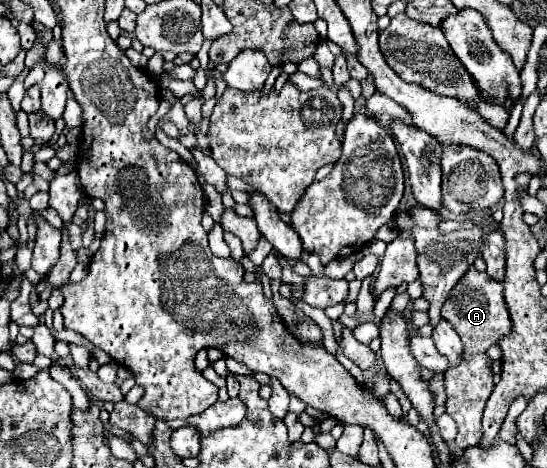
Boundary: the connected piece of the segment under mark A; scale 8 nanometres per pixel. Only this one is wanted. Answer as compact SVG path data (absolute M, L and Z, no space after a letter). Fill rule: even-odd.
M471 268L451 290L447 302L441 308L441 318L451 322L463 340L461 362L445 372L445 392L447 392L445 406L447 414L457 422L459 432L455 444L459 448L469 448L479 444L481 416L485 410L485 402L493 392L493 372L489 366L491 358L487 356L487 350L511 330L509 310L503 300L503 284Z

